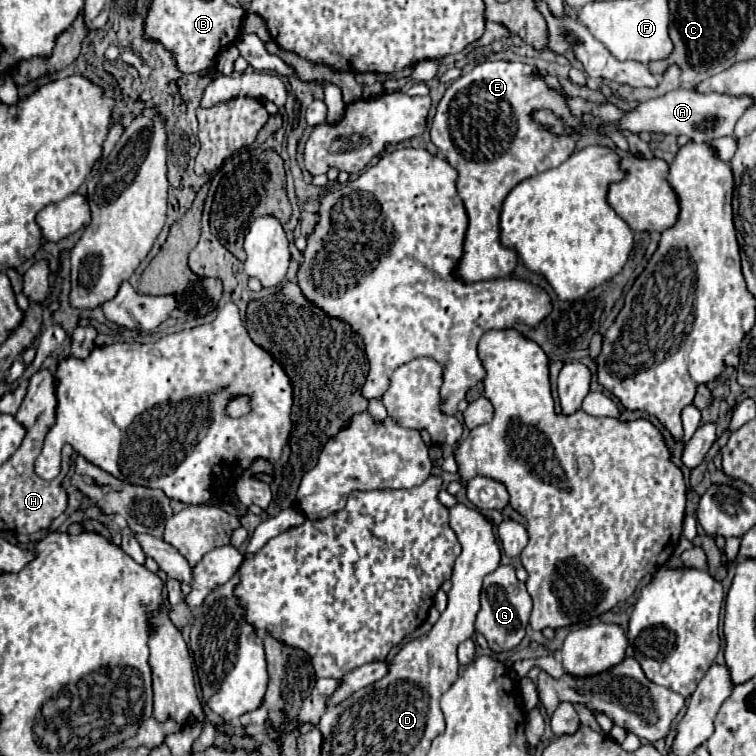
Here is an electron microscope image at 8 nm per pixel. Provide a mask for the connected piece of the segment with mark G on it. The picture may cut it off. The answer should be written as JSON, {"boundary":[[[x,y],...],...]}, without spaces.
{"boundary":[[[500,565],[494,573],[490,573],[484,579],[482,609],[476,619],[476,631],[480,631],[486,637],[492,651],[496,651],[496,653],[510,651],[512,647],[516,647],[524,639],[530,611],[532,611],[532,601],[526,591],[526,585],[516,579],[514,567]]]}

